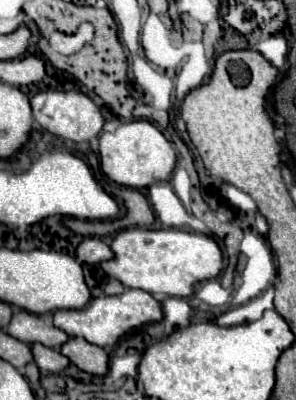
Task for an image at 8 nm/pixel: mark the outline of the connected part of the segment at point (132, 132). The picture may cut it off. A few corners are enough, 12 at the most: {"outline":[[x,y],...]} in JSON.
{"outline":[[152,122],[100,134],[102,172],[144,190],[170,178],[174,146]]}

